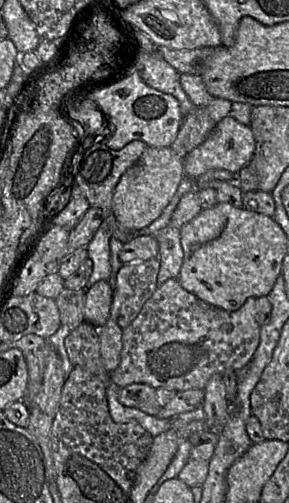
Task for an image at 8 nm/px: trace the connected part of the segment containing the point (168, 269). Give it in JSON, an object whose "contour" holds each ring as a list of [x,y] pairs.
{"contour":[[[166,226],[155,235],[159,244],[160,263],[157,277],[158,286],[168,279],[177,278],[183,262],[183,249],[180,241],[180,229]]]}

